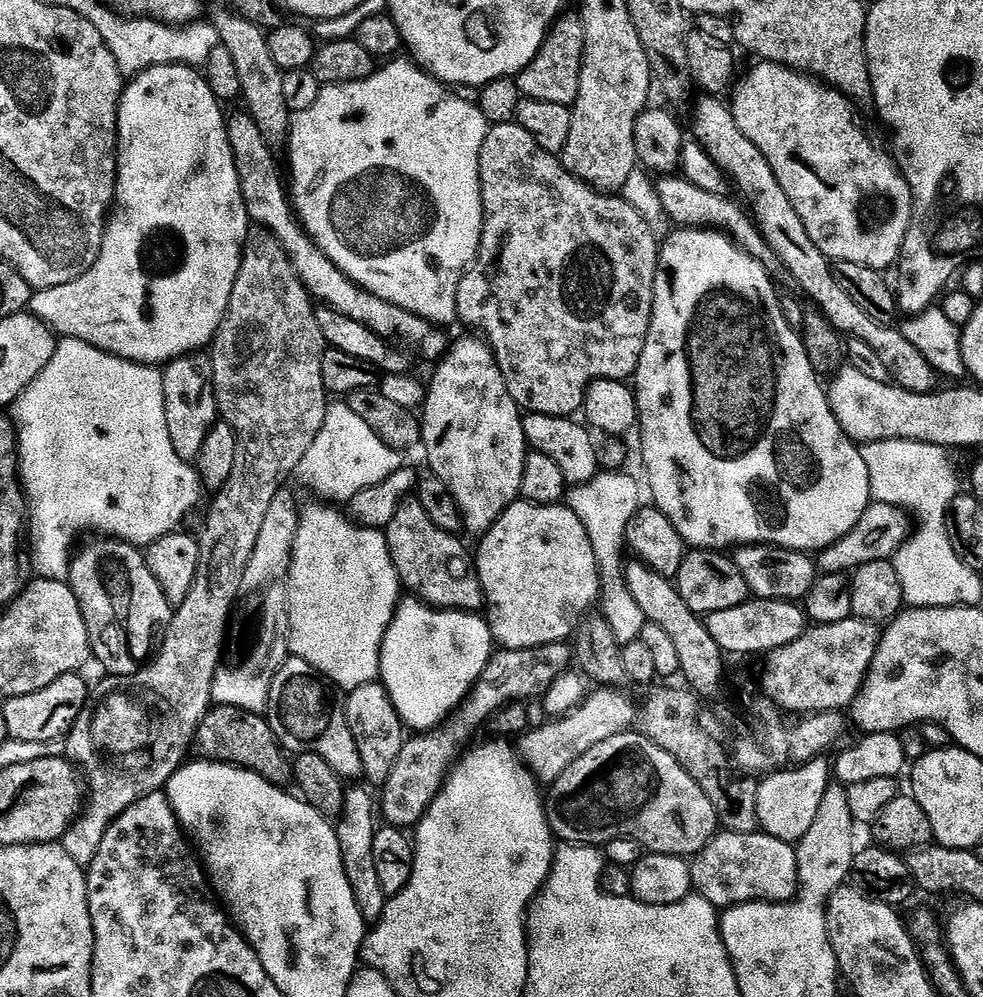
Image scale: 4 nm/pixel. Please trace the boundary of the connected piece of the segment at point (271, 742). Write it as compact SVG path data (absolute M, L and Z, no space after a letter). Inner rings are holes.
M231 702L224 703L211 707L201 720L190 749L191 755L195 759L209 760L212 763L249 768L276 787L287 787L292 781L292 769L288 765L287 757L285 760L284 750L270 730L267 719L259 713L246 711Z

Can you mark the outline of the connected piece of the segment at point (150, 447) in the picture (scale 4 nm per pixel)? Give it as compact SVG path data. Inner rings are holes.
M61 339L54 350L54 358L26 386L23 394L11 405L10 420L16 432L16 446L18 449L18 479L22 485L26 501L26 544L32 547L32 568L41 580L67 581L68 570L72 567L74 551L72 547L76 539L83 532L101 532L101 537L115 538L125 544L147 546L169 536L177 531L184 520L184 515L199 502L202 497L202 485L196 469L191 463L182 458L174 450L174 442L170 442L170 430L166 426L166 406L164 405L164 374L159 367L147 364L135 364L133 360L124 360L120 356L113 356L110 352L103 352L101 348L90 346L81 340Z

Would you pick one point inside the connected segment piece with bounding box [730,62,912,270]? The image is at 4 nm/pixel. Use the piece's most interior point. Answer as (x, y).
(855, 203)

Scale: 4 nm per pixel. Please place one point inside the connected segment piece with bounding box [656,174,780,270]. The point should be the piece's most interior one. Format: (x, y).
(687, 207)

